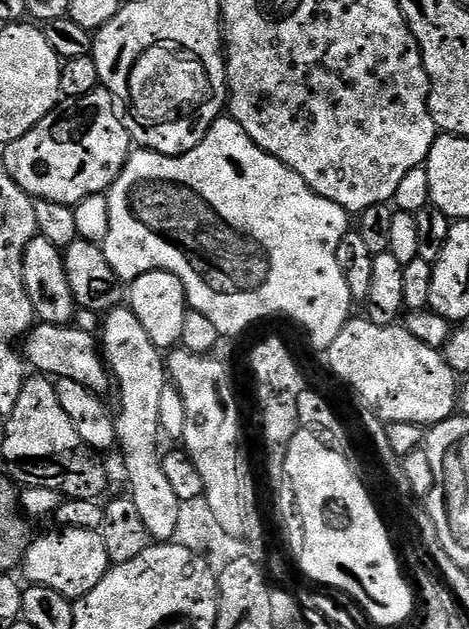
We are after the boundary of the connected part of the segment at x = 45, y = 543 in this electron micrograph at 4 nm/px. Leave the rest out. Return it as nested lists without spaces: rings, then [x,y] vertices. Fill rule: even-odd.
[[[64,527],[57,532],[36,535],[23,557],[21,572],[28,576],[31,584],[40,584],[49,590],[57,590],[68,600],[74,602],[80,596],[89,594],[107,569],[112,567],[109,554],[105,554],[105,542],[98,531]]]

